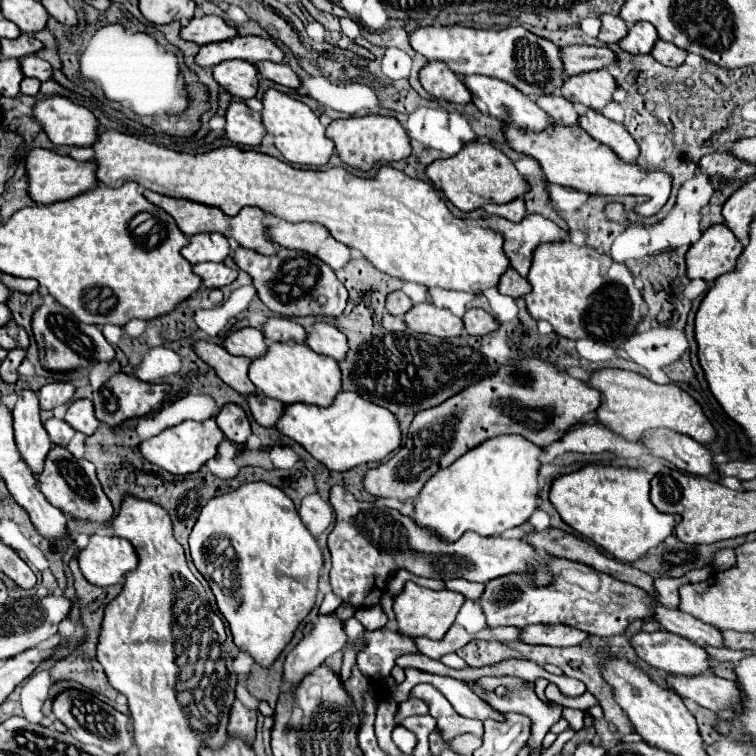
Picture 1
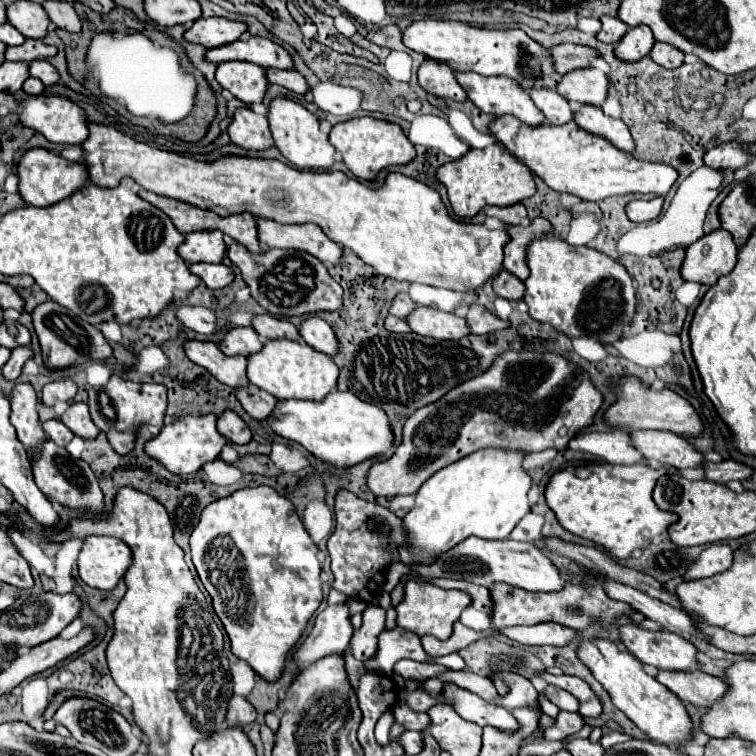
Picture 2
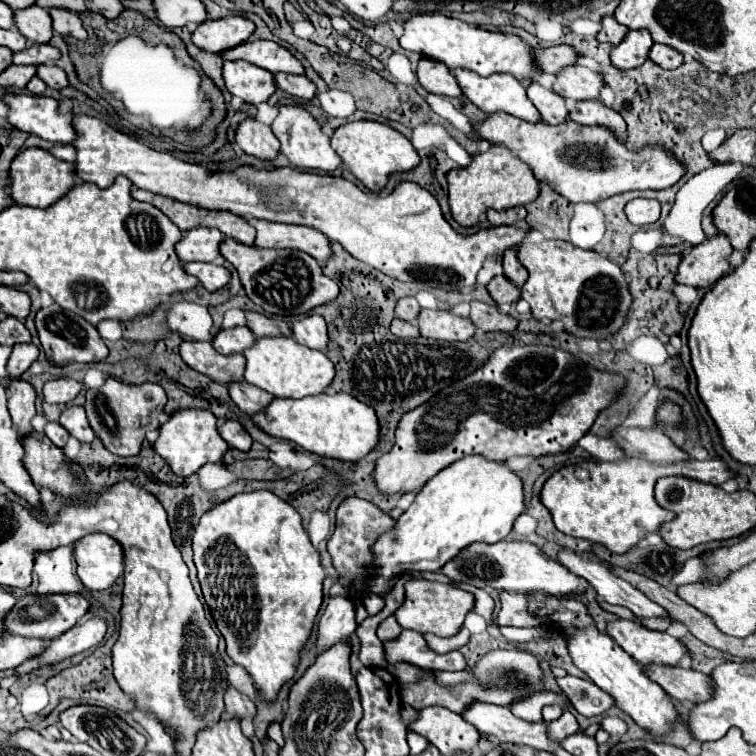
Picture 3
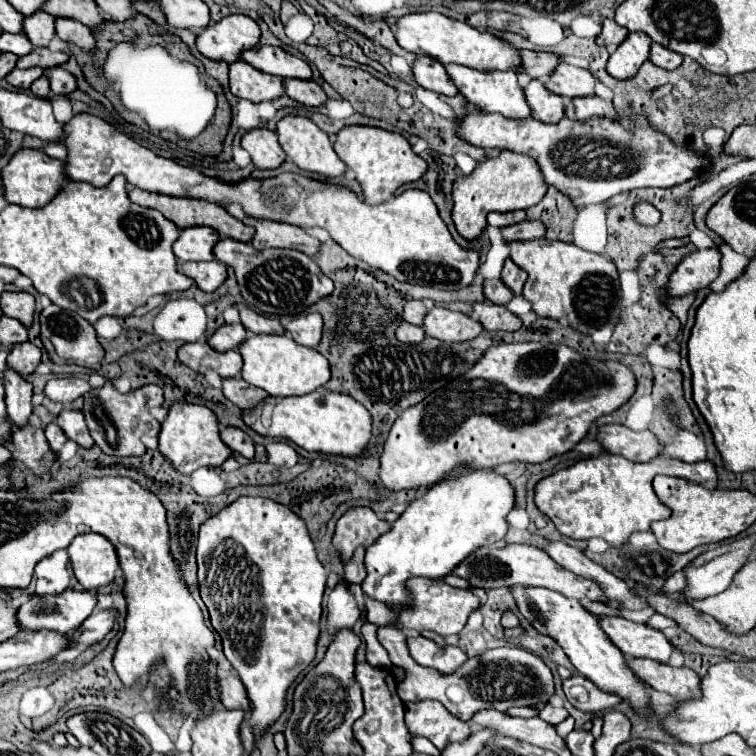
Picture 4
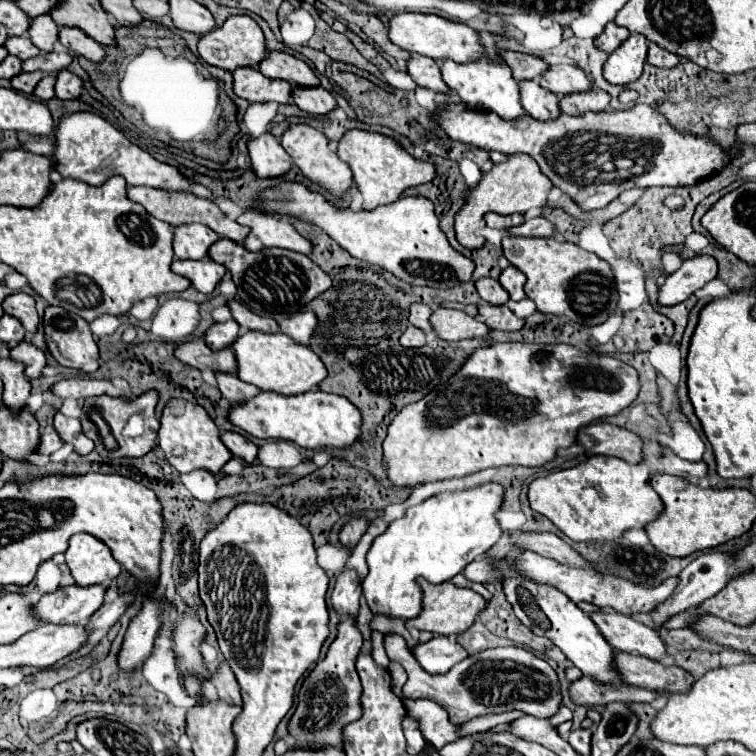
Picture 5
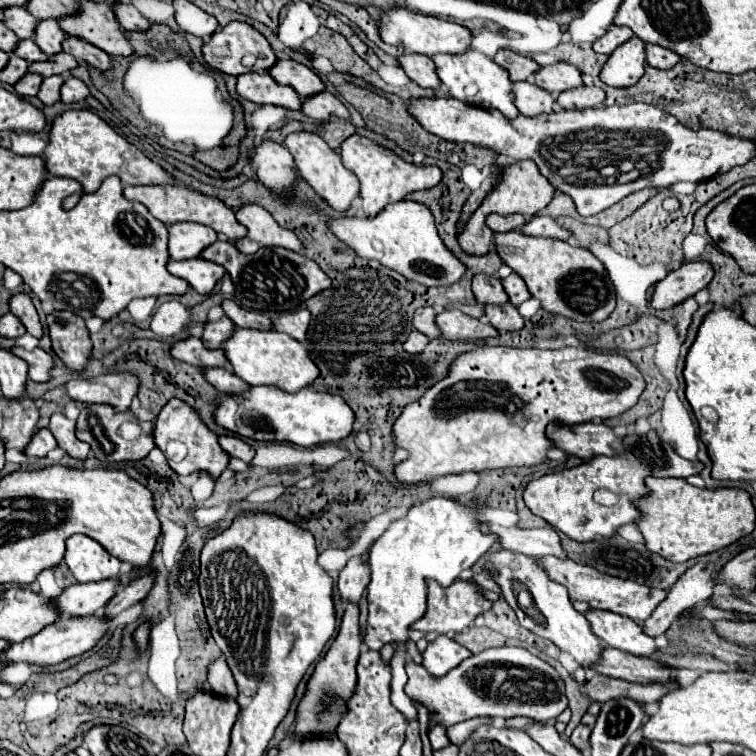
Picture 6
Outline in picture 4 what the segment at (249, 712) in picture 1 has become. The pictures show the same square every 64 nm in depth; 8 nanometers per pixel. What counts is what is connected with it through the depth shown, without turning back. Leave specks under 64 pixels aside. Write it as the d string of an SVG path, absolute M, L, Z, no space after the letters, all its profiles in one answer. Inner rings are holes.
M236 676L220 678L218 684L220 684L220 700L222 700L224 708L232 708L232 710L240 708L240 710L248 712L248 696Z

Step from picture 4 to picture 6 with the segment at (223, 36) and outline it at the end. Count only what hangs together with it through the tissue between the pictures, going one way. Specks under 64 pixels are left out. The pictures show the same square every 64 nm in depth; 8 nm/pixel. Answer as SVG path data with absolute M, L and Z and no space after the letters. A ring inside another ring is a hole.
M230 22L228 26L224 26L216 34L212 34L210 42L204 44L202 52L204 52L204 60L214 70L220 70L220 72L230 74L230 76L240 76L240 74L246 74L246 72L266 72L278 60L274 50L270 48L268 40L244 22Z

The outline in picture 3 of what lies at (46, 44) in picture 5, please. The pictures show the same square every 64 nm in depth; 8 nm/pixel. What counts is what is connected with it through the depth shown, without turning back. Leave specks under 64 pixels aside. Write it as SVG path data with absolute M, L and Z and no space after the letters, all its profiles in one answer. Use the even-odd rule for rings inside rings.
M24 8L24 12L16 12L16 28L32 42L32 44L48 44L52 38L52 18L40 8Z

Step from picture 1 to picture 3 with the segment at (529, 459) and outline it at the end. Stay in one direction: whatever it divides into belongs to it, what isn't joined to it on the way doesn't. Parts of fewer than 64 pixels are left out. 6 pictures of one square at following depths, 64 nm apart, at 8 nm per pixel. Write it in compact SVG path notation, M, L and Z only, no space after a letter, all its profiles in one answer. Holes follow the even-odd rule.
M468 456L458 460L456 464L444 468L438 472L416 496L412 506L398 518L396 528L390 530L388 534L382 534L376 544L370 548L372 550L372 580L366 586L368 592L386 596L392 592L390 580L402 574L412 574L412 572L438 572L446 562L456 558L464 548L468 548L474 542L500 542L504 540L516 516L524 508L524 494L522 494L522 480L512 474L504 462L488 462L482 456Z

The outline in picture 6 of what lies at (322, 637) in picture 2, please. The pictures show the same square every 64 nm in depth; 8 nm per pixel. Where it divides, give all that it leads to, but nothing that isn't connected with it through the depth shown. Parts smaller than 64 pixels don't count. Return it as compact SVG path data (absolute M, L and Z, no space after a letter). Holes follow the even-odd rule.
M354 556L348 560L346 568L340 572L340 580L338 580L338 590L340 596L344 600L350 602L358 602L364 588L368 586L370 580L370 566L366 560L362 560L360 556Z

